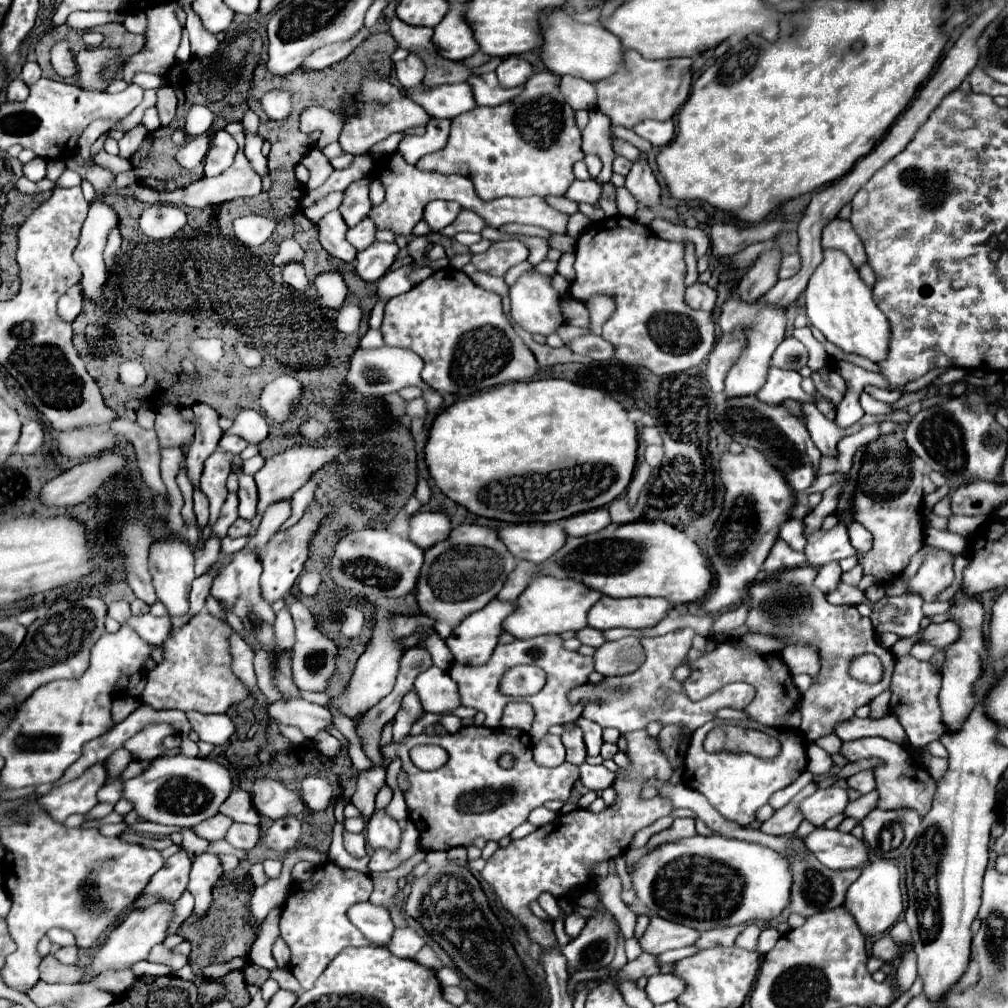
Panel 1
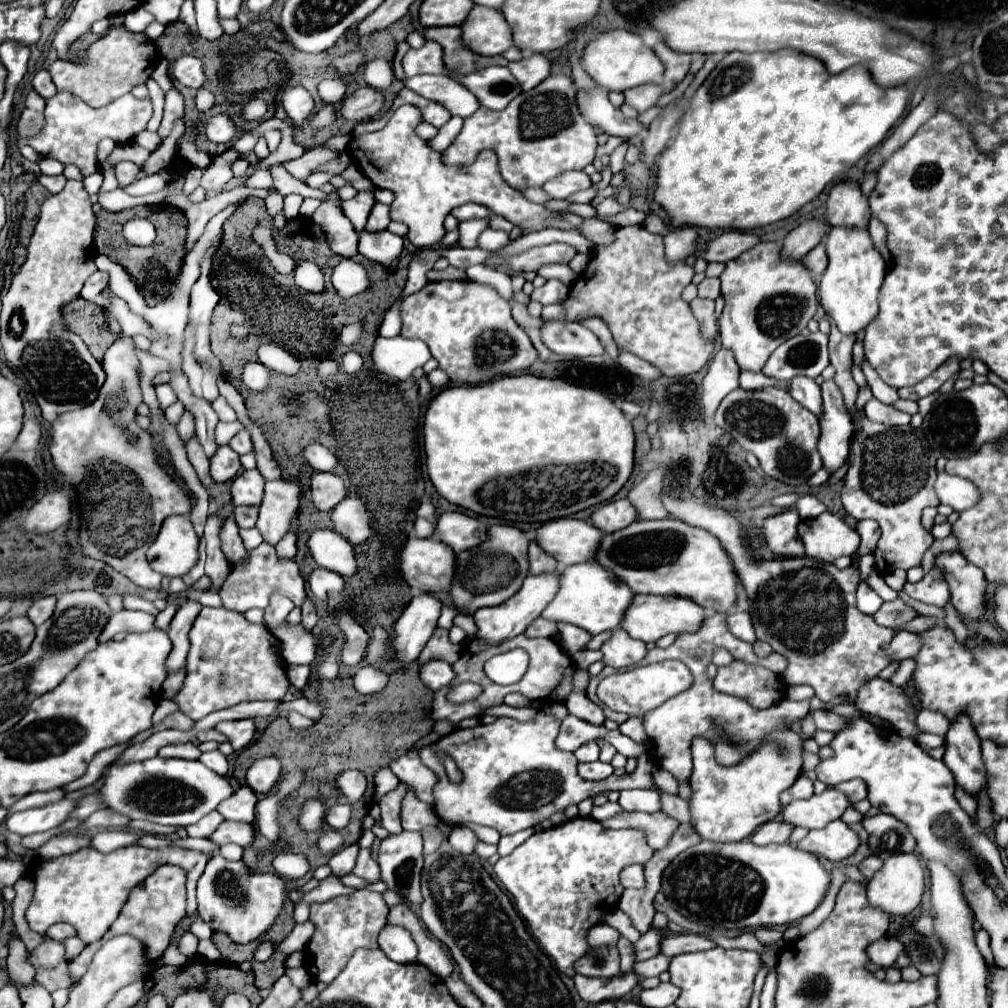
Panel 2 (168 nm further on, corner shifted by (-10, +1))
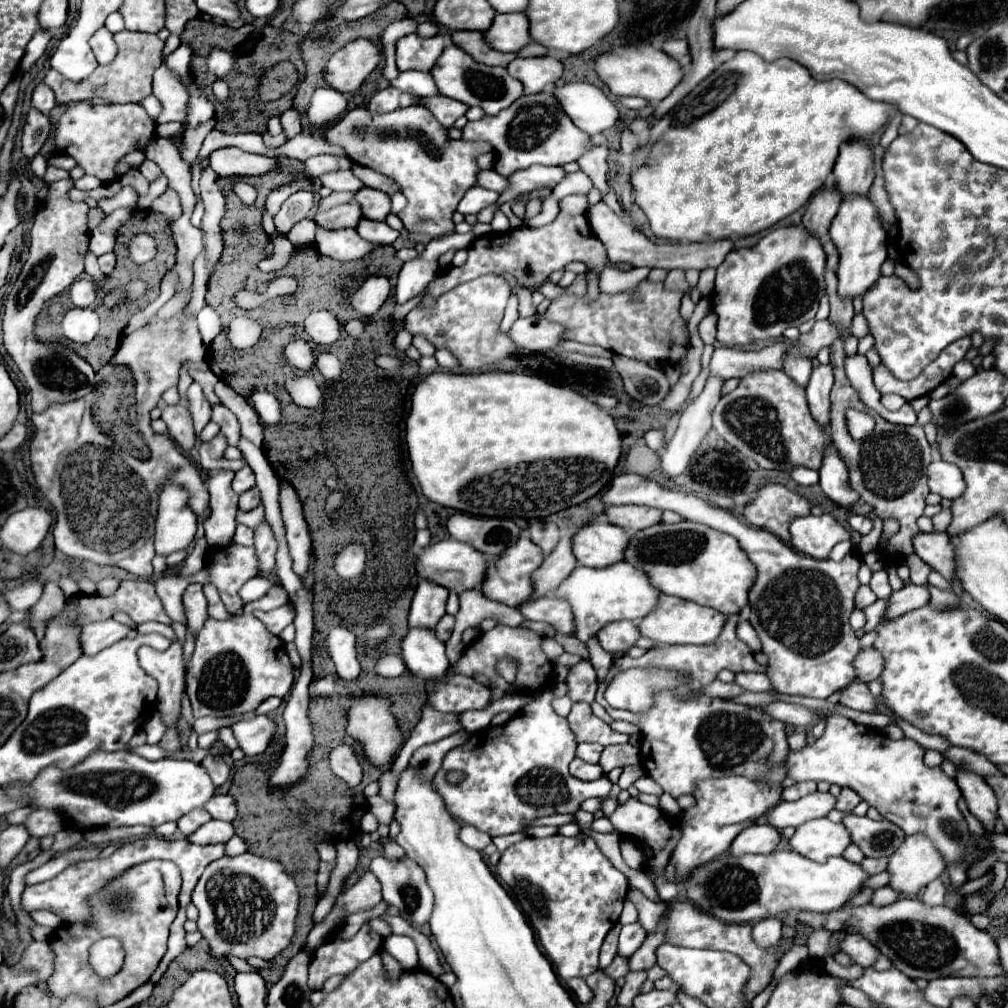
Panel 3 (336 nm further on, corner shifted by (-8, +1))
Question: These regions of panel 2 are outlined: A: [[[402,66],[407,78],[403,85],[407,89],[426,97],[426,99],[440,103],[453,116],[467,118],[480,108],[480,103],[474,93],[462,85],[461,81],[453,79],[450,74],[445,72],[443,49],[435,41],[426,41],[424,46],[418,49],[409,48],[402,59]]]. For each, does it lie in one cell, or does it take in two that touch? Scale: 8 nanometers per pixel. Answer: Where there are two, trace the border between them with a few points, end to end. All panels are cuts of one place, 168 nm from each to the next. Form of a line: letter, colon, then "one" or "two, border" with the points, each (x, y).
A: two, border (445, 72), (438, 74), (415, 74), (407, 78)

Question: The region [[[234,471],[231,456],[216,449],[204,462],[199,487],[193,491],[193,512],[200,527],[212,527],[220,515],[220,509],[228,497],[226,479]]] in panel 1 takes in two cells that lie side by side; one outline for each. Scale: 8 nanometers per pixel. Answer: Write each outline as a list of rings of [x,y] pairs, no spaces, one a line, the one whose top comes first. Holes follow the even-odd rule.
[[[216,449],[204,462],[204,469],[199,478],[199,487],[209,500],[209,524],[212,527],[220,515],[220,509],[228,497],[226,479],[234,471],[231,456],[222,449]]]
[[[200,487],[193,491],[193,512],[197,518],[197,524],[205,528],[209,524],[209,500]]]

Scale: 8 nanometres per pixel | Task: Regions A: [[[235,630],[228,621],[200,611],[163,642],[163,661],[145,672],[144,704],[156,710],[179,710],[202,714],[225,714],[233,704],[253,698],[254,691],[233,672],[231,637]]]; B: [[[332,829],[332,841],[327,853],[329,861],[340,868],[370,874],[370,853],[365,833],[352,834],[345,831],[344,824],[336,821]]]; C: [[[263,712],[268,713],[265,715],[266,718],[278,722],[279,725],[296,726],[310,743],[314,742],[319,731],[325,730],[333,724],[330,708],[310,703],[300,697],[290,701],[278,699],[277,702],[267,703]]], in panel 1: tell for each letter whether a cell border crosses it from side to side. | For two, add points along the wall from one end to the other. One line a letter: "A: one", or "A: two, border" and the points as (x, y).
A: one
B: two, border (344, 830), (342, 832), (343, 847), (352, 856), (358, 858), (368, 853)
C: one

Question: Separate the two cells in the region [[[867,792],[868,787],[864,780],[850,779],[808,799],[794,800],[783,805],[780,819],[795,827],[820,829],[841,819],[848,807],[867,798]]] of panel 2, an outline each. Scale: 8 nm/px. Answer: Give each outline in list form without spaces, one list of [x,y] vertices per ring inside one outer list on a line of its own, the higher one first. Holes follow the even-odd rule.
[[[860,778],[838,783],[834,788],[848,796],[851,804],[867,798],[868,787],[865,785],[865,781]]]
[[[827,788],[808,799],[794,800],[783,805],[780,819],[792,823],[795,827],[820,829],[836,819],[841,819],[851,805],[849,797],[839,789]]]

